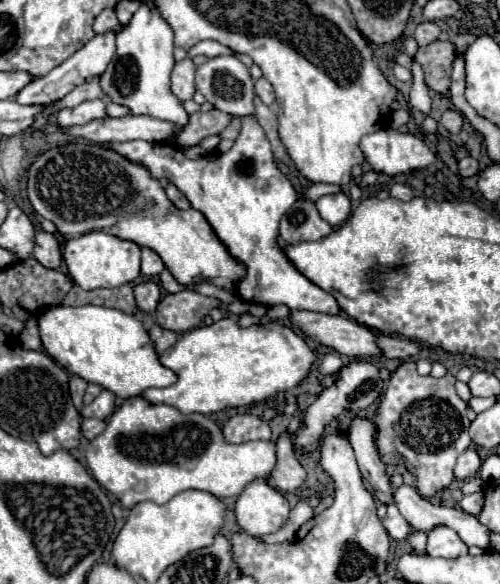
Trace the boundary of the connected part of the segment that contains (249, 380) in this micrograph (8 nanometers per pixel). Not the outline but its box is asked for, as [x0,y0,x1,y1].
[142,318,314,414]

